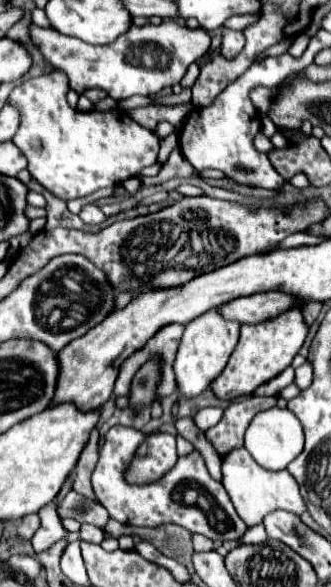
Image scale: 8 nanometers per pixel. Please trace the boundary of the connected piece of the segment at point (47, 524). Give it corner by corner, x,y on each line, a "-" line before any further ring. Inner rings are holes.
54,502
46,504
44,510
38,512
38,516
42,520
42,526
32,536
32,546
34,546
36,552
50,548
54,542
58,542
61,539
66,539
69,543
80,539
79,532
68,533
62,528
62,524
58,520
58,514
54,510

